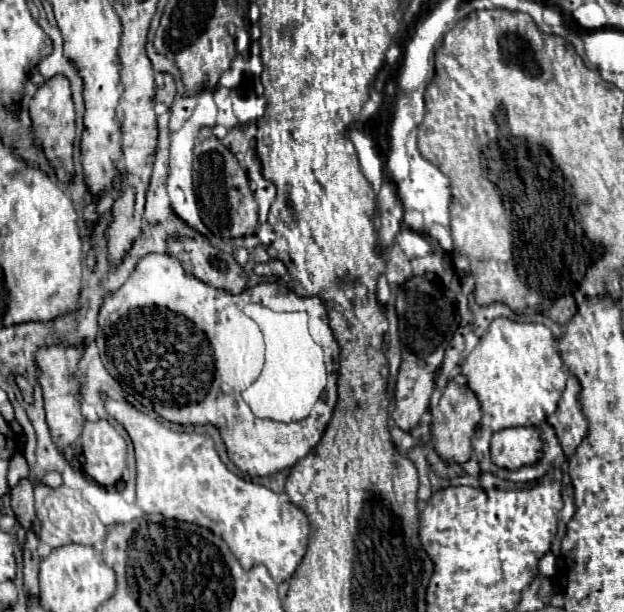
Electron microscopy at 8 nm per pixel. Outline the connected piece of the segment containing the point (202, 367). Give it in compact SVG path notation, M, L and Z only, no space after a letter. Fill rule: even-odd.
M151 253L145 255L135 271L129 275L127 283L105 303L101 305L99 327L105 339L105 349L99 351L105 369L119 379L121 387L139 395L141 399L151 399L153 409L159 417L179 423L179 425L213 425L221 431L223 443L227 447L229 459L249 477L267 477L279 473L283 469L293 467L299 459L303 459L321 439L337 403L337 365L335 361L327 361L329 383L311 409L309 417L297 423L279 423L269 419L257 419L249 405L243 401L241 391L247 389L261 373L265 361L265 345L253 343L253 319L245 315L247 303L261 303L269 309L277 311L305 311L309 313L309 329L311 337L323 347L325 357L339 357L339 345L329 329L327 311L319 297L299 297L293 291L281 287L279 283L259 283L255 287L247 287L245 291L233 295L223 289L215 289L205 285L203 281L189 277L181 263L171 255Z

